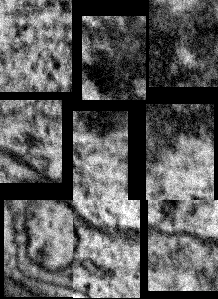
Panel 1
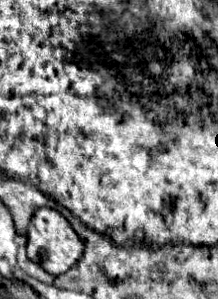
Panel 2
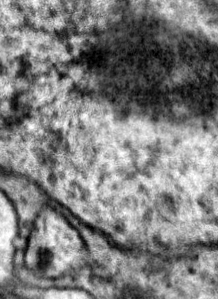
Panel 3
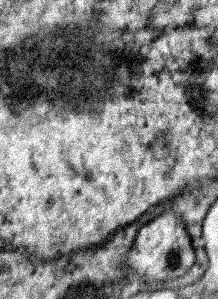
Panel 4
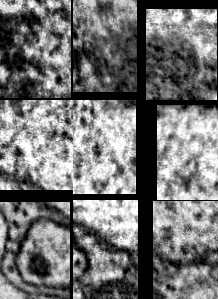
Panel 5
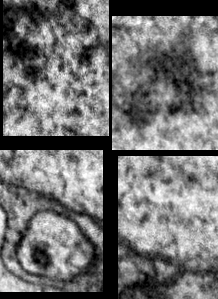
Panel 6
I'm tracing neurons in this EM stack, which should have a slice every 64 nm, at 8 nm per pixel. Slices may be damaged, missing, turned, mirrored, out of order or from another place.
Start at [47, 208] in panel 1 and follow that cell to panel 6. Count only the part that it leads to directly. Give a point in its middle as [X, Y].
[45, 250]

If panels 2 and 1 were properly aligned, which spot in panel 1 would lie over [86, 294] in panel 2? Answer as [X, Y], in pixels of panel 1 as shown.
[78, 290]

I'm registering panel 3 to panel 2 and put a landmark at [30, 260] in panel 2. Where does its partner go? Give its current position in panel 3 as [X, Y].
[29, 265]

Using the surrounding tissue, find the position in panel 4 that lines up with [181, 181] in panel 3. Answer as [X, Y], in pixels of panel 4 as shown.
[37, 180]

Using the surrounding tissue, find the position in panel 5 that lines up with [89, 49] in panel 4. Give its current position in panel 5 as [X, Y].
[115, 43]

